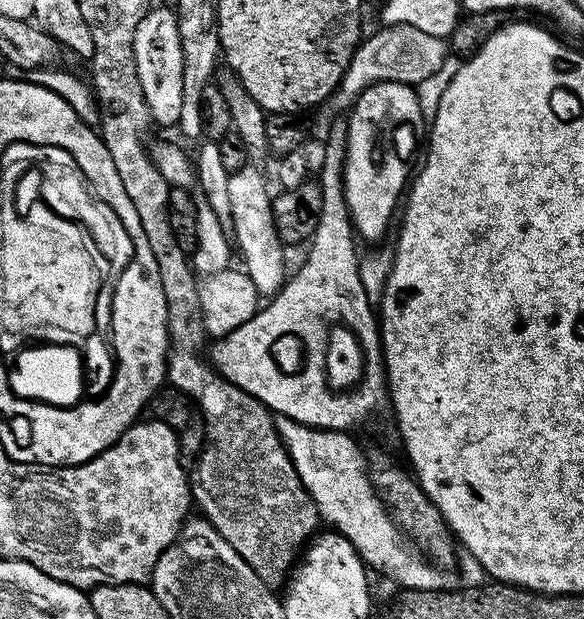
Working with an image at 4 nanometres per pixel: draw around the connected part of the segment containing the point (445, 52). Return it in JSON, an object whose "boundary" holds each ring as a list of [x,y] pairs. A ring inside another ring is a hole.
{"boundary":[[[410,24],[381,25],[377,34],[363,39],[352,54],[350,64],[336,85],[336,93],[328,97],[326,109],[336,114],[340,109],[351,107],[357,96],[373,82],[401,82],[407,86],[415,87],[426,76],[438,72],[444,61],[450,57],[449,43],[442,38],[418,32],[418,28],[410,28]]]}

